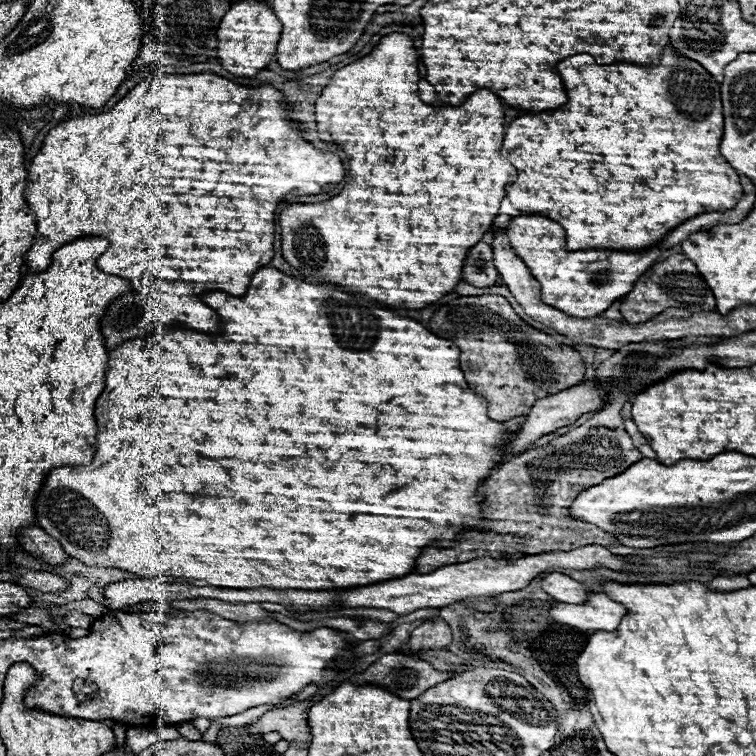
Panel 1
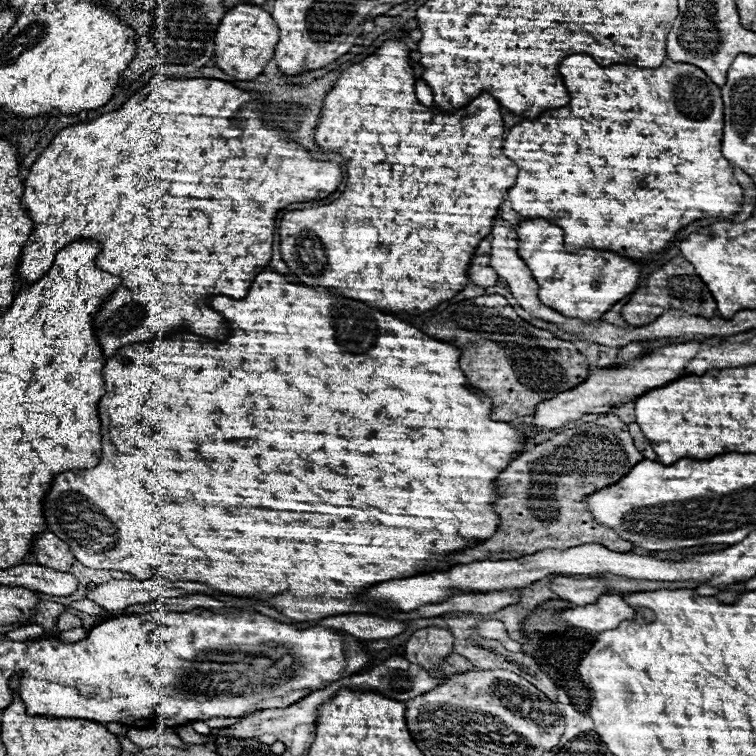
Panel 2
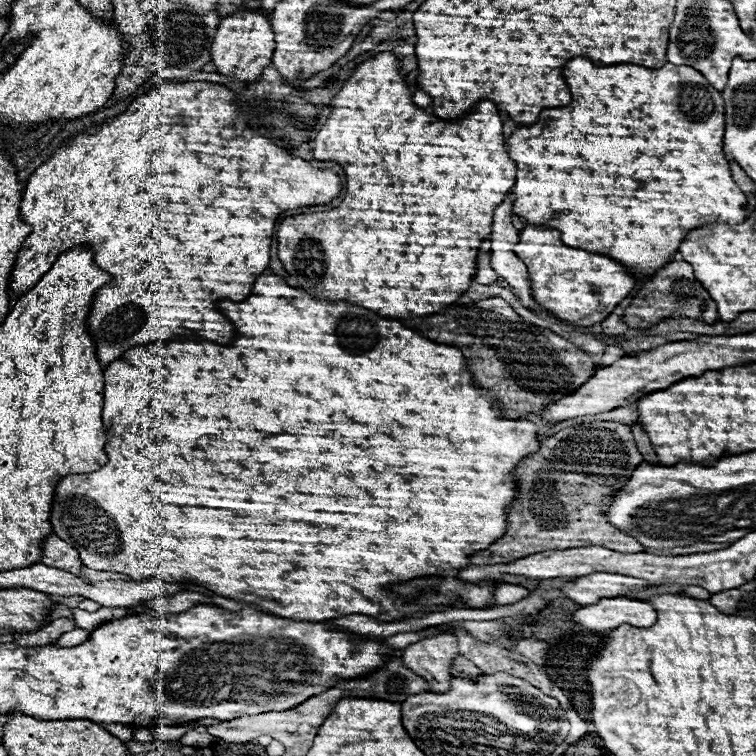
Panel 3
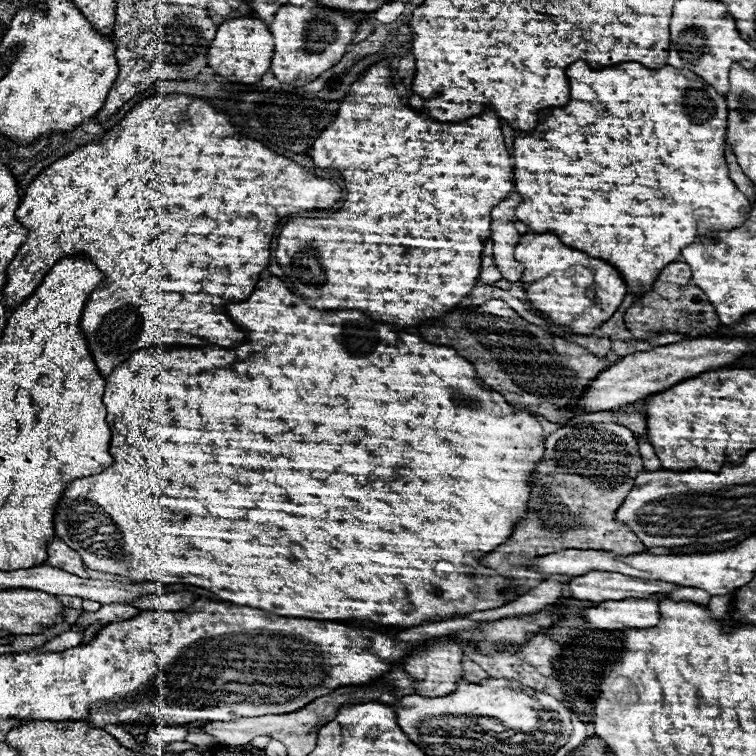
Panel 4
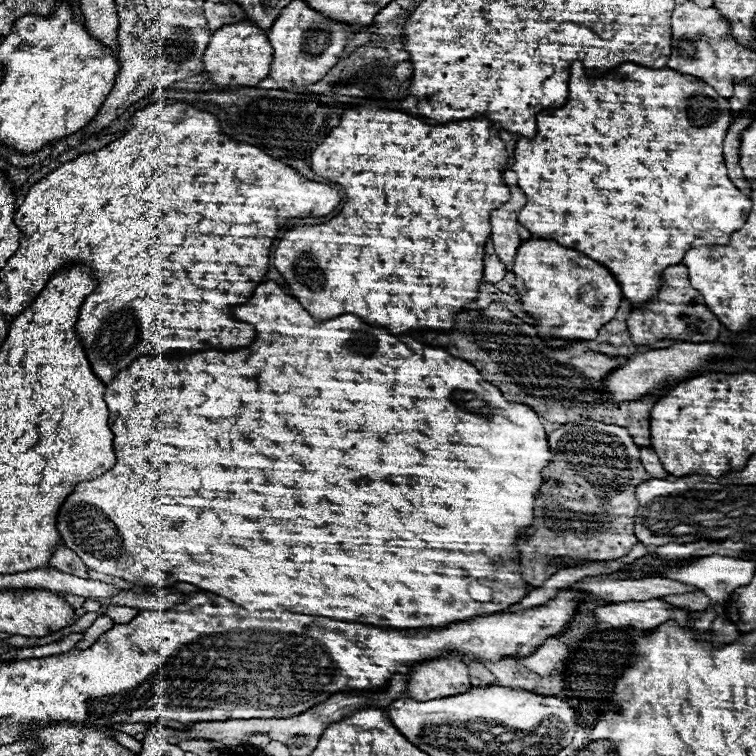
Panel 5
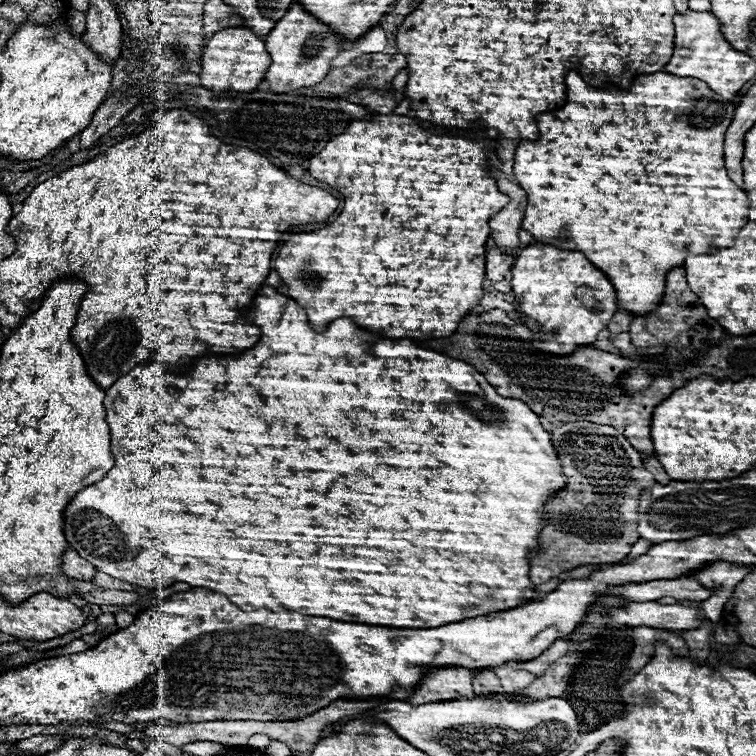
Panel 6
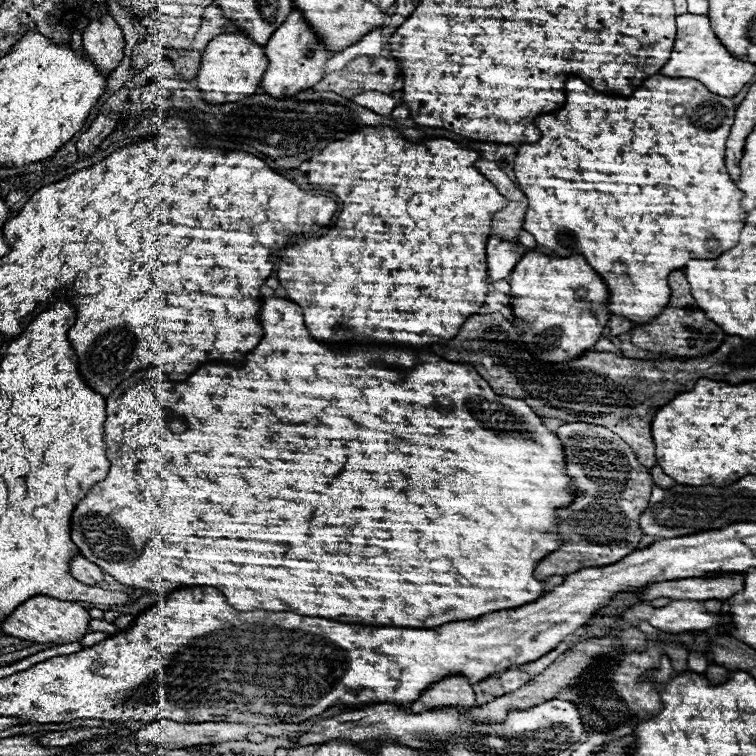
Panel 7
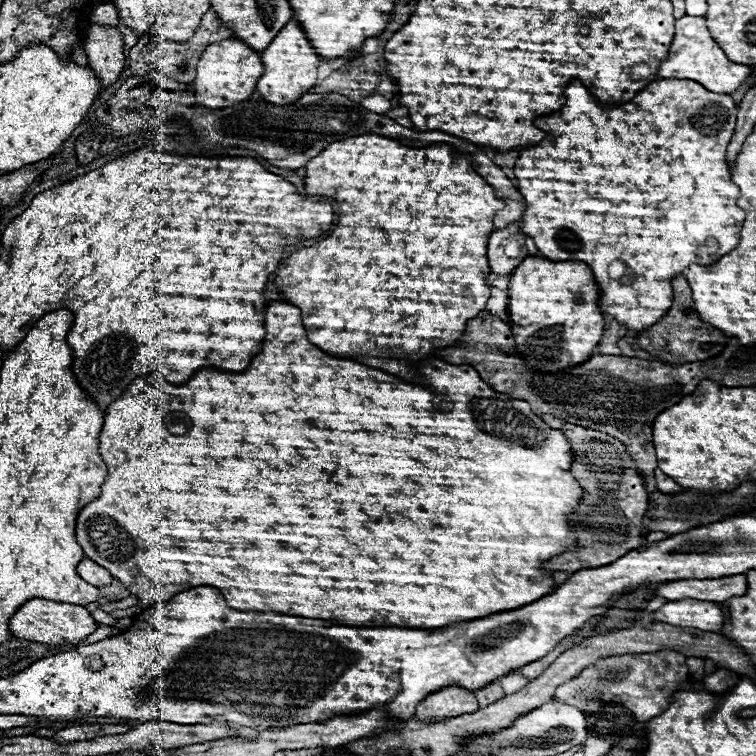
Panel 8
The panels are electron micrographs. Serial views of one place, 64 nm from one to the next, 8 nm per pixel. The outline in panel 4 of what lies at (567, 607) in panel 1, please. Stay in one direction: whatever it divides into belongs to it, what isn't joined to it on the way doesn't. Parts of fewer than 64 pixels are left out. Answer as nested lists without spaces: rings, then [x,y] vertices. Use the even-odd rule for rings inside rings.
[[[626,598],[620,602],[606,600],[586,612],[586,622],[600,630],[626,628],[654,628],[660,622],[658,600]]]

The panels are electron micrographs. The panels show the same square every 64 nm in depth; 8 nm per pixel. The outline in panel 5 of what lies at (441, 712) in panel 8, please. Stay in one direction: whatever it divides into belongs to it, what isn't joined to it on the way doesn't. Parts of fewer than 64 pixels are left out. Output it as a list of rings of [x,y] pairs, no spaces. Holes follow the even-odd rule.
[[[450,656],[414,664],[406,696],[426,702],[434,698],[456,696],[466,692],[470,686],[468,666],[460,658]]]

